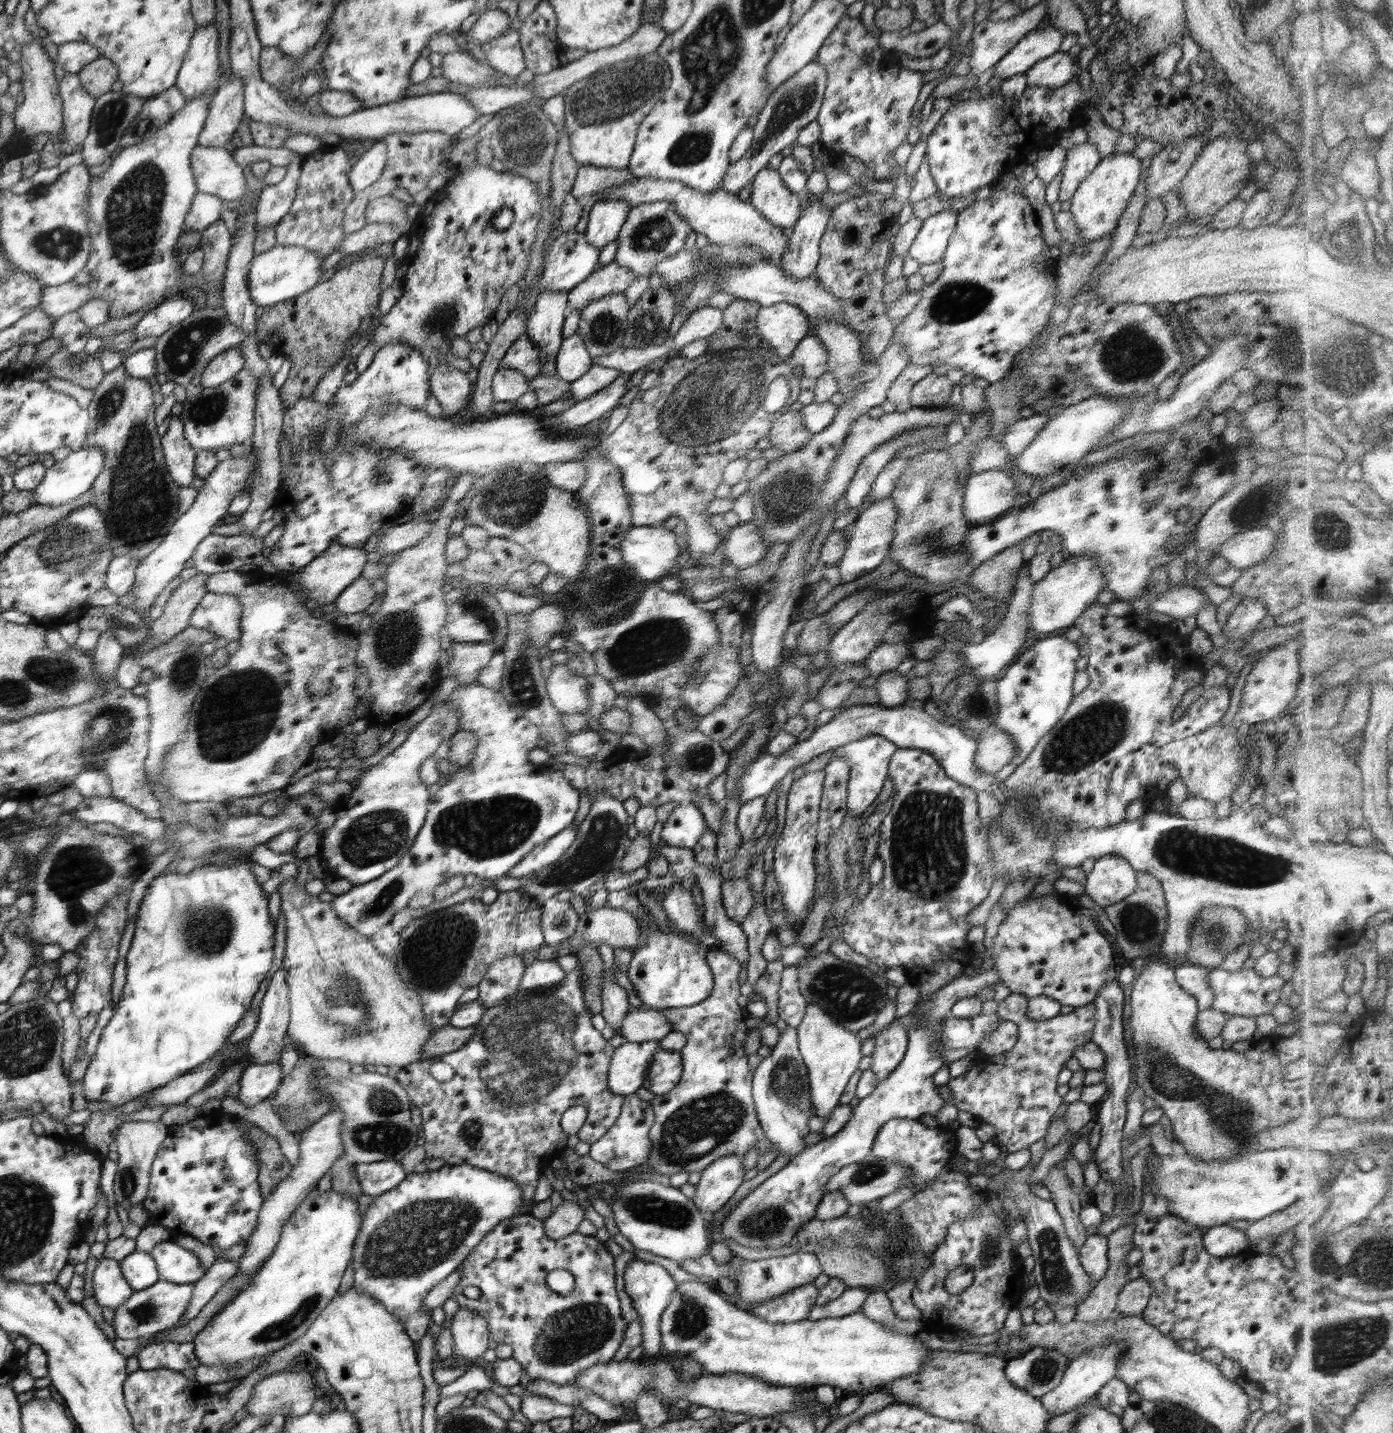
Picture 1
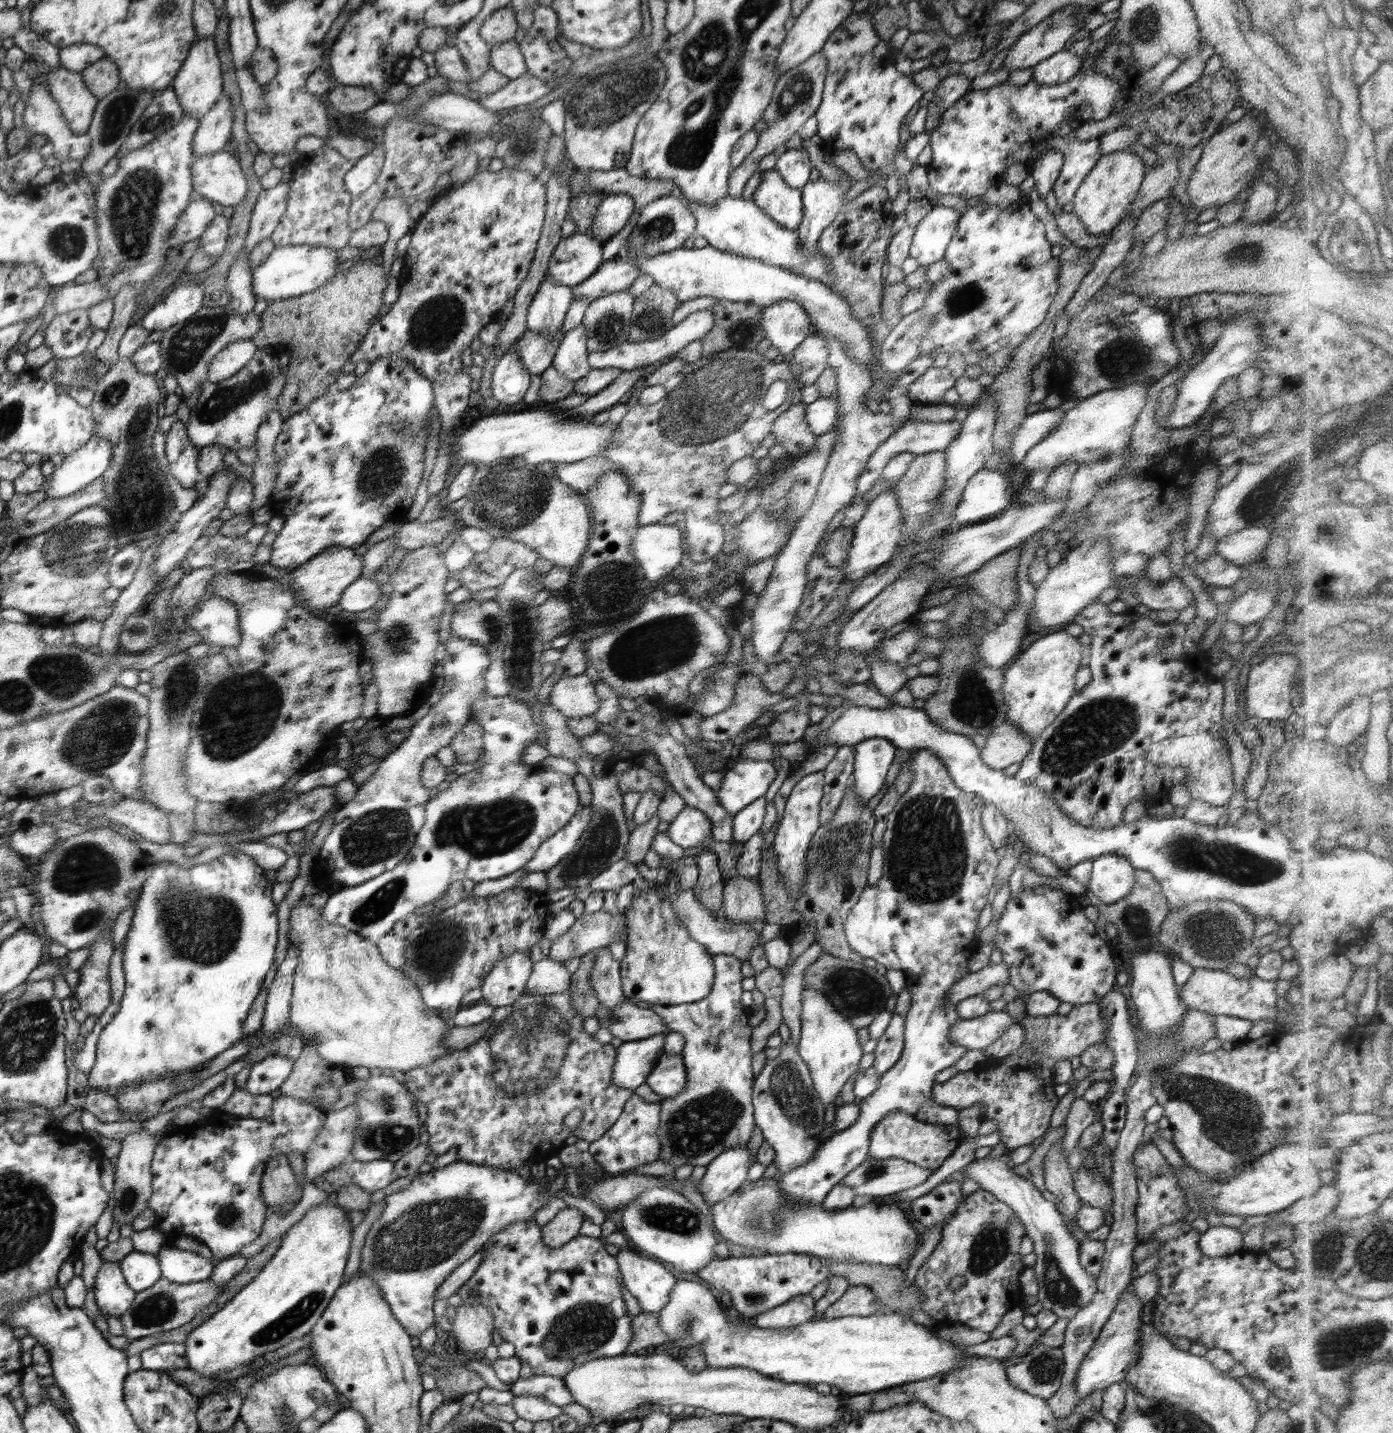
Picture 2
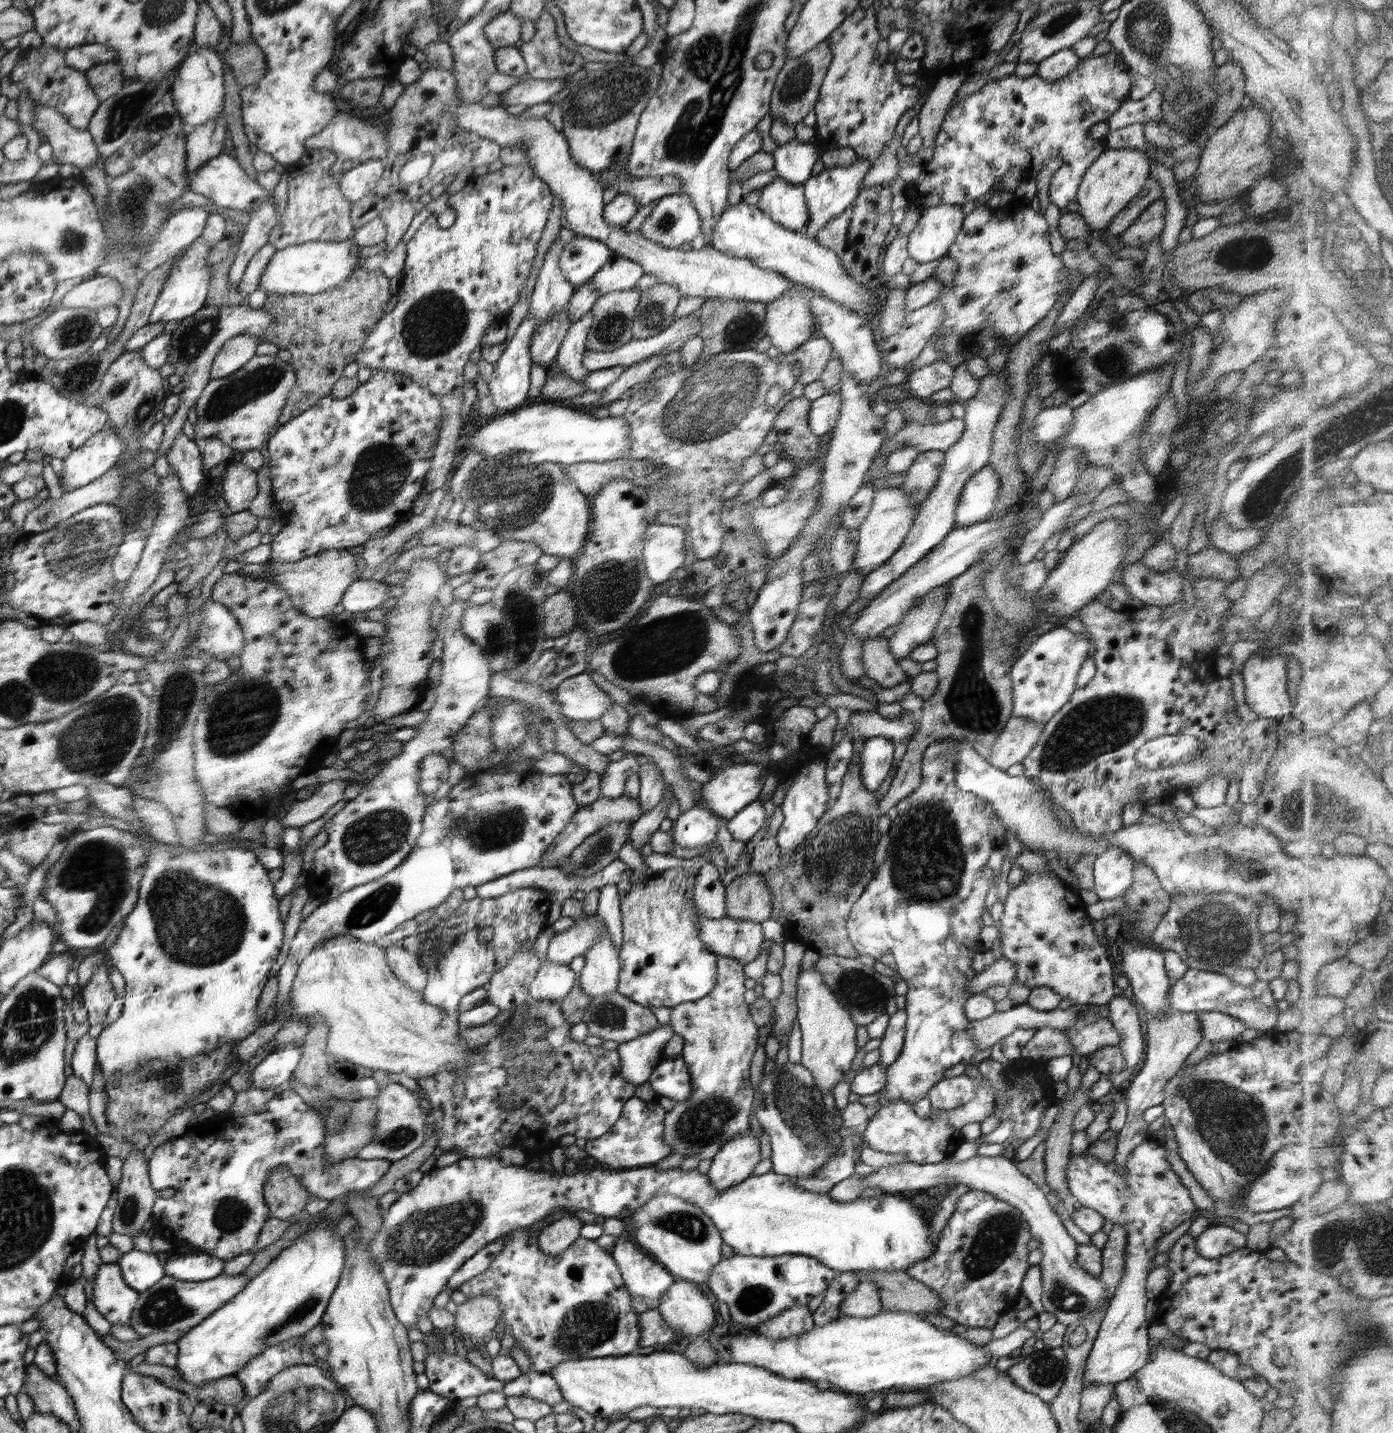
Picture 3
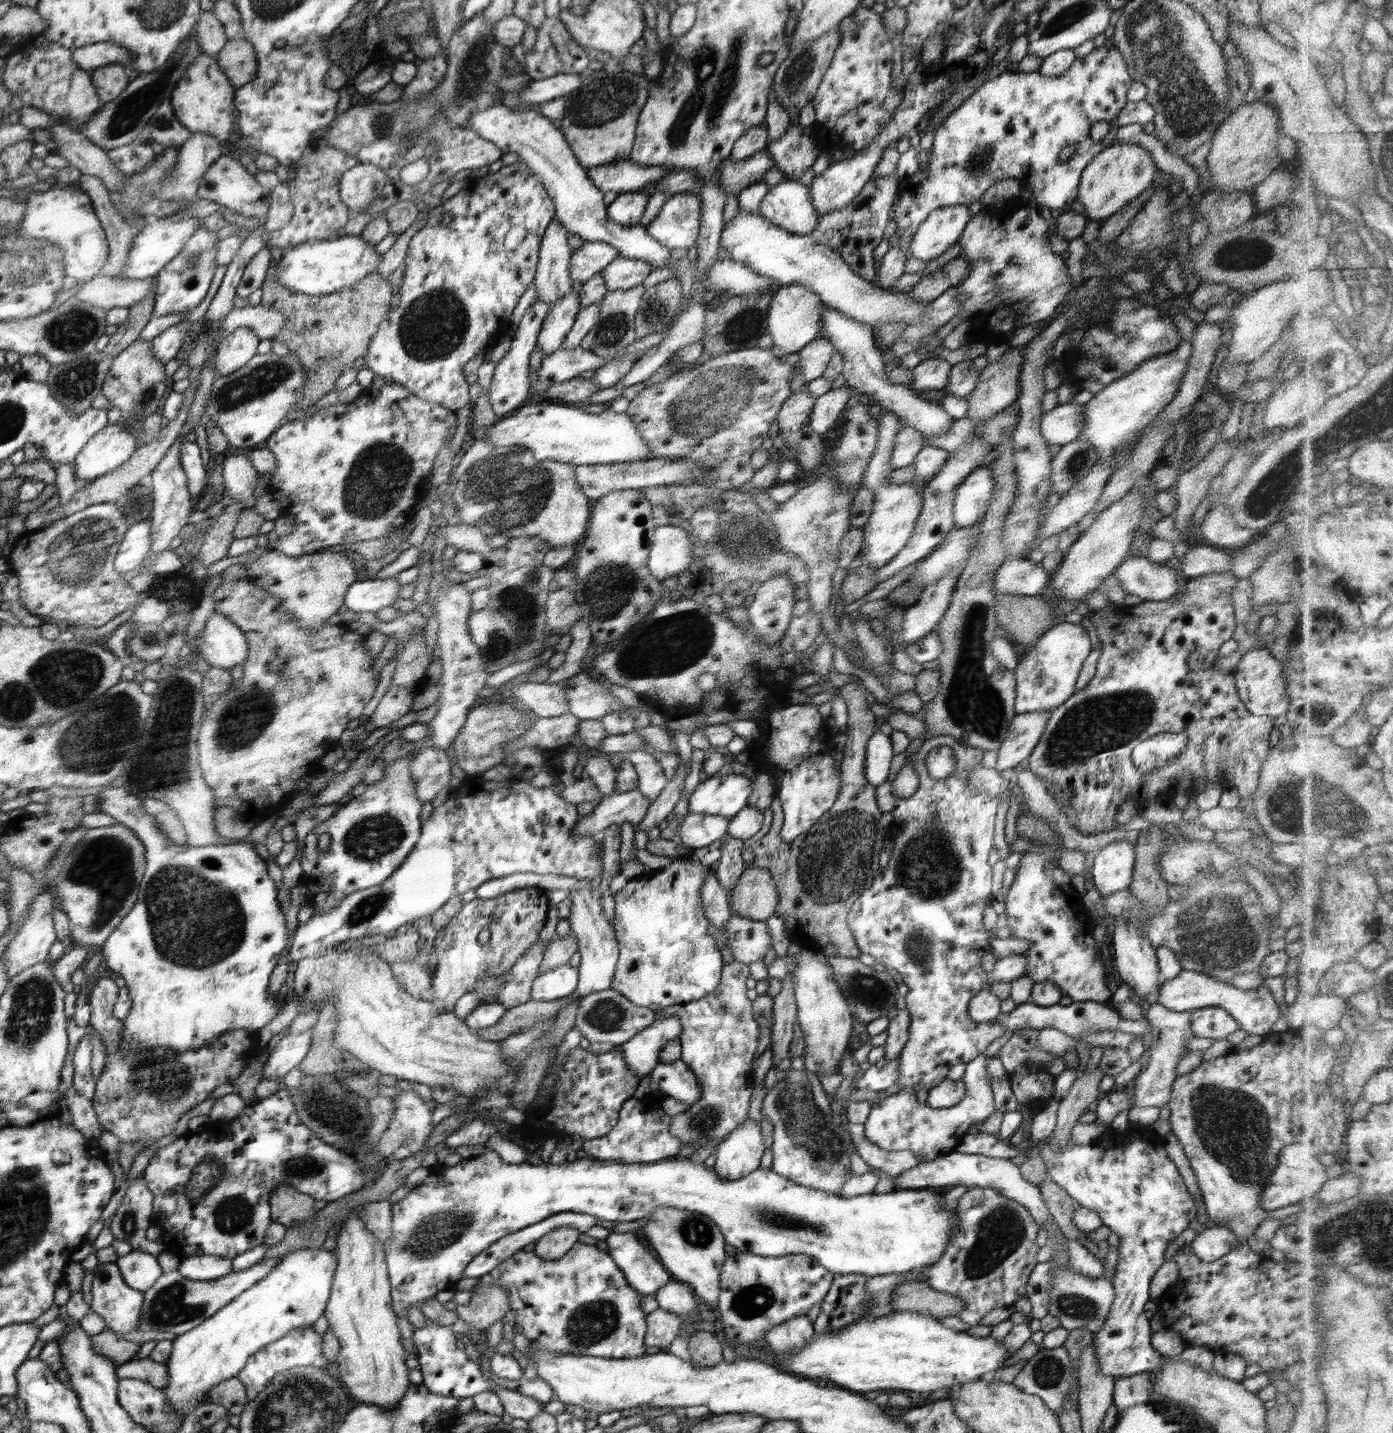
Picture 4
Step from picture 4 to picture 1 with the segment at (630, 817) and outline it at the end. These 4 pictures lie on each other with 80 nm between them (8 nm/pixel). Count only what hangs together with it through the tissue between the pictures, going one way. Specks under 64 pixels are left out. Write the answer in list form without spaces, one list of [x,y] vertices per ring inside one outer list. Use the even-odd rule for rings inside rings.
[[[572,824],[546,842],[532,847],[532,850],[529,850],[529,853],[523,857],[522,861],[512,868],[508,876],[512,878],[532,876],[542,868],[555,864],[574,844],[578,829],[578,825]]]

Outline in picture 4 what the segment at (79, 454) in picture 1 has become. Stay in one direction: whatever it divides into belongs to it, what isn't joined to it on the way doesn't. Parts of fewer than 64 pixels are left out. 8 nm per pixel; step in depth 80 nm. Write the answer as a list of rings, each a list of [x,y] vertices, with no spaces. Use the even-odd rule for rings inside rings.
[[[112,424],[96,434],[96,437],[93,437],[84,447],[83,453],[72,463],[75,468],[75,480],[94,480],[104,477],[128,463],[133,457],[132,452],[136,454],[138,448],[138,438],[132,432],[136,432],[136,428],[132,430],[132,428],[124,428],[122,424]]]

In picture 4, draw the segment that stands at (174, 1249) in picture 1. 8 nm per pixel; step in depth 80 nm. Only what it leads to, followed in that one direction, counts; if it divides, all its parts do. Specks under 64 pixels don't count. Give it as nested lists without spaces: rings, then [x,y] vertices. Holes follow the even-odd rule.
[[[203,1254],[181,1259],[176,1270],[190,1280],[215,1281],[218,1278],[226,1277],[233,1271],[232,1261],[233,1259]]]

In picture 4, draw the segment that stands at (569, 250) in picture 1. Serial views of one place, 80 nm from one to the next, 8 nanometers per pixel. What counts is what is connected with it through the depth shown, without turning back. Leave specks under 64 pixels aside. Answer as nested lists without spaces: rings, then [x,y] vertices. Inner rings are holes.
[[[584,240],[582,246],[573,250],[570,263],[570,276],[574,282],[586,282],[595,274],[601,273],[616,257],[621,254],[605,242]]]

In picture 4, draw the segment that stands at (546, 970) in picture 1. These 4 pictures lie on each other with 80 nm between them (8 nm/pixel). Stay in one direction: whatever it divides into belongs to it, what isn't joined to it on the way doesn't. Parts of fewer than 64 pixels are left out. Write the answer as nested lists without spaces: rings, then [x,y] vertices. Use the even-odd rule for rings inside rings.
[[[562,965],[537,975],[531,986],[533,1000],[554,1001],[572,995],[579,981],[579,967]]]

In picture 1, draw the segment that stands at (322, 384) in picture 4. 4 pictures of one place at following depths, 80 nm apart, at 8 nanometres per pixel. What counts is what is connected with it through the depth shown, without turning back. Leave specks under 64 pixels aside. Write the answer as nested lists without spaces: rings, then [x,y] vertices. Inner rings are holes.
[[[371,246],[368,255],[362,259],[352,262],[349,266],[331,271],[319,284],[308,290],[299,297],[291,298],[290,301],[279,302],[271,307],[266,307],[260,318],[257,318],[256,334],[258,340],[264,344],[271,344],[273,352],[285,355],[291,362],[291,368],[284,385],[279,390],[280,400],[285,408],[294,408],[294,405],[304,398],[312,398],[317,384],[331,368],[334,368],[340,359],[346,356],[342,354],[342,346],[346,340],[350,340],[362,326],[362,320],[370,316],[378,306],[378,292],[380,292],[380,280],[382,280],[382,266],[386,264],[385,259],[378,257]]]

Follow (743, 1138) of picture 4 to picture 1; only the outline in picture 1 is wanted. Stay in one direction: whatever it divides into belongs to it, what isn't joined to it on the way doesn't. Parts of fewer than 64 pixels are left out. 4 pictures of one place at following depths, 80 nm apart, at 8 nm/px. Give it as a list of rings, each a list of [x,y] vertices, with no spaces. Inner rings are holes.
[[[740,1156],[716,1158],[703,1171],[696,1184],[696,1194],[692,1202],[701,1210],[716,1212],[736,1194],[738,1186],[744,1181],[744,1164]]]

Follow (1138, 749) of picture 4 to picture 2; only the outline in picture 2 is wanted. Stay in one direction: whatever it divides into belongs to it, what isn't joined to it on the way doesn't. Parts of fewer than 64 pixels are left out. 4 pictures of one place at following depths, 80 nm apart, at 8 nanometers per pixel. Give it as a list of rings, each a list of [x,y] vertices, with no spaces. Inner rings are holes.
[[[1202,731],[1189,737],[1170,737],[1163,741],[1152,743],[1145,752],[1145,759],[1152,763],[1167,766],[1172,769],[1183,769],[1188,773],[1184,784],[1187,786],[1193,800],[1200,800],[1216,807],[1227,806],[1234,789],[1233,769],[1229,760],[1228,744],[1219,738],[1219,732]]]

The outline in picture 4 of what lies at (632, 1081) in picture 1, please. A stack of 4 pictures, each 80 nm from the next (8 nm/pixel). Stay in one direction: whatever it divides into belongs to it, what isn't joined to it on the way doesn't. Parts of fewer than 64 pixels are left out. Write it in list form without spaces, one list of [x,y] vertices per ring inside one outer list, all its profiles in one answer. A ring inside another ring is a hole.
[[[656,1016],[656,1022],[641,1030],[628,1042],[621,1044],[621,1049],[629,1069],[641,1080],[648,1076],[659,1063],[659,1054],[668,1042],[679,1038],[681,1033],[680,1018]]]

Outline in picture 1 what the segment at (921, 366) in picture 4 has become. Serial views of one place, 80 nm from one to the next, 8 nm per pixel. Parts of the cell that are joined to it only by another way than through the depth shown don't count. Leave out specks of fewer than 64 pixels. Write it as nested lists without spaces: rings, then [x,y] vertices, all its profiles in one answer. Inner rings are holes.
[[[930,373],[912,387],[909,397],[911,407],[928,410],[946,409],[950,406],[948,398],[954,386],[947,375]]]

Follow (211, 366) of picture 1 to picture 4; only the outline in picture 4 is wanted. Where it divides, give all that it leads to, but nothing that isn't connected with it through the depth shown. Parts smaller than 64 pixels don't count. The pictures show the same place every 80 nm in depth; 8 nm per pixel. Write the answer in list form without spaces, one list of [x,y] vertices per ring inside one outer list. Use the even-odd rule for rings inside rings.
[[[238,327],[224,336],[213,357],[217,376],[226,376],[242,369],[258,350],[259,335],[251,328]]]

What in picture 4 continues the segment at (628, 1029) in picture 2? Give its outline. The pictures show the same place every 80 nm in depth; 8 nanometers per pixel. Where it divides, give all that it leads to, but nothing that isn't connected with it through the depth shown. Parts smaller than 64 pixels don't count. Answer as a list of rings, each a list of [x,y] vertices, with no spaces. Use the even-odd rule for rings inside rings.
[[[606,989],[582,997],[574,1028],[592,1043],[612,1042],[621,1045],[656,1022],[656,1016],[654,1011],[636,1006],[615,990]]]

